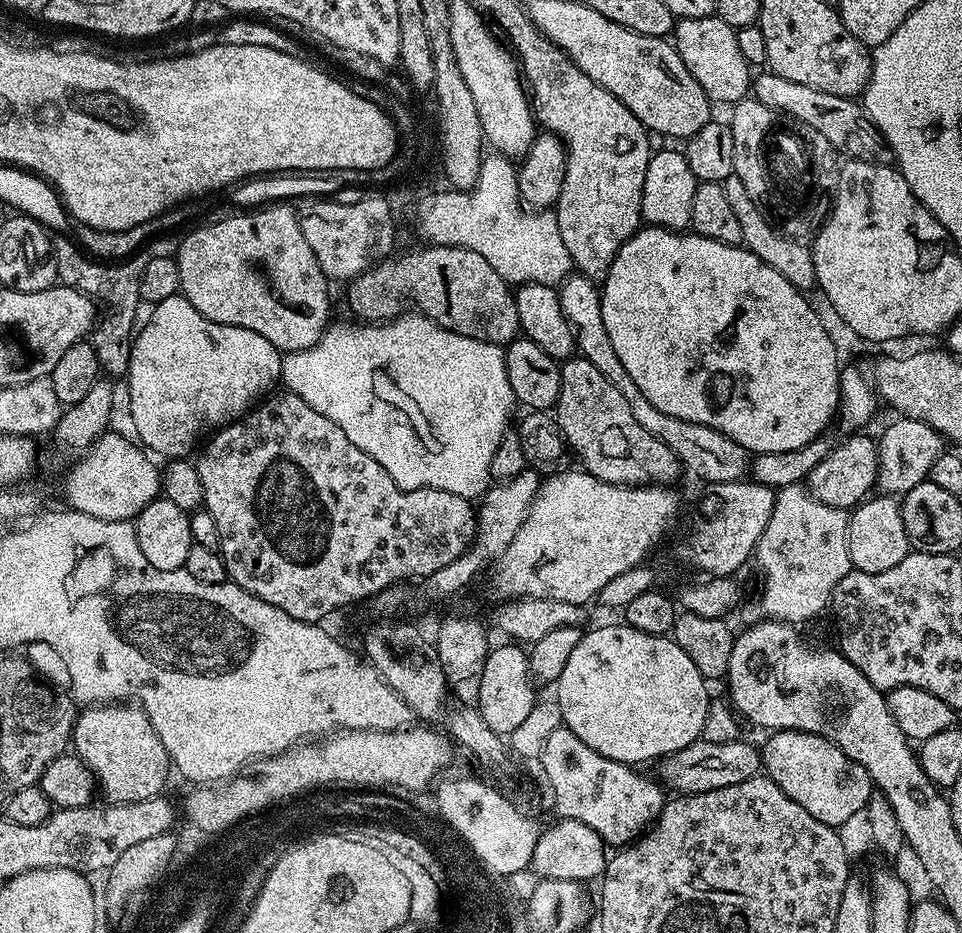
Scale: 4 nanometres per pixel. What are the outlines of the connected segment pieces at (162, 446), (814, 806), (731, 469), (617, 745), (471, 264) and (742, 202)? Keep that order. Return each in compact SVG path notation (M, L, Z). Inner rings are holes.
M183 295L166 298L166 302L155 305L151 312L152 317L145 322L144 329L142 324L135 333L132 352L126 357L128 412L140 435L139 443L149 453L163 458L184 458L196 443L199 445L209 434L239 420L257 401L275 389L272 387L281 379L282 356L273 344L262 338L262 334L254 334L254 330L207 320Z
M772 732L769 740L762 744L762 768L769 778L787 794L806 814L814 814L818 822L841 826L847 820L852 820L856 815L863 813L867 809L868 801L874 795L874 785L871 778L866 774L858 762L846 758L834 742L822 738L818 734L809 732Z
M643 397L638 402L638 415L642 428L650 431L650 434L654 434L664 445L670 447L672 452L679 457L681 465L687 471L689 469L696 477L706 481L706 484L725 484L728 481L739 480L747 473L750 464L747 449L732 439L726 438L720 431L702 426L701 423L673 418L670 414L662 413Z
M617 622L617 624L604 624L601 628L594 629L593 632L585 631L581 635L578 646L574 646L570 658L566 658L566 666L562 666L562 674L554 682L554 689L556 688L554 700L560 705L560 719L563 727L578 734L578 738L582 738L582 742L586 742L586 746L590 746L590 750L598 750L598 754L623 764L640 766L643 765L643 760L657 759L656 761L659 761L663 757L690 746L695 740L701 739L710 703L707 687L709 688L709 685L706 683L704 675L698 670L698 666L694 666L694 662L690 662L690 654L686 654L686 650L682 650L682 646L678 646L675 640L668 636L642 634L642 630L634 630L629 624Z
M433 244L424 248L412 248L409 252L397 251L389 254L383 260L373 263L368 271L355 277L347 285L348 304L352 312L364 322L387 322L395 320L397 316L405 315L409 311L408 303L416 303L415 311L426 316L435 324L444 328L451 328L453 332L469 336L475 340L488 340L493 346L507 346L521 335L518 322L518 306L513 289L508 281L504 280L482 258L482 254L474 254L469 248L452 248L448 244Z
M733 174L727 176L722 183L726 190L726 199L729 200L731 208L734 209L738 223L742 225L743 247L749 248L754 254L758 254L758 258L762 258L762 262L766 262L766 266L774 266L774 270L778 270L778 274L782 274L782 278L786 278L795 288L799 288L805 294L811 293L811 288L815 289L818 284L811 247L805 241L794 240L790 236L785 236L772 223L767 211L761 208L754 198L750 198L746 186L742 186L742 178Z

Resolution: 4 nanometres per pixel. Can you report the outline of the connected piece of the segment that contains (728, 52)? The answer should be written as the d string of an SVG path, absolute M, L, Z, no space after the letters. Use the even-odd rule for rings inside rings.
M686 16L677 19L674 24L674 47L682 58L686 70L702 86L702 90L708 95L713 105L725 104L731 106L737 100L743 100L749 95L750 87L754 79L746 58L742 58L742 50L738 50L736 29L731 28L720 17L710 16Z

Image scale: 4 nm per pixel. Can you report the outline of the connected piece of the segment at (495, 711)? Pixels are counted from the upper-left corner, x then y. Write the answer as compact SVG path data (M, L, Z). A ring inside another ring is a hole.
M504 642L501 648L493 647L484 658L484 669L480 671L476 688L476 700L480 716L490 730L508 738L526 718L530 718L533 708L538 703L536 692L532 689L533 677L530 675L528 652L519 643ZM529 676L529 677L528 677ZM480 703L480 704L479 704Z

